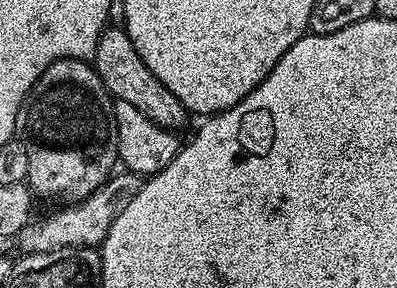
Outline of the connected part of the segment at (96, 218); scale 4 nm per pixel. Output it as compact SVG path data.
M127 171L117 172L100 185L92 194L82 201L69 204L58 213L44 217L40 222L30 223L18 234L18 242L24 248L25 254L49 253L59 249L82 249L85 247L99 247L106 239L110 223L134 197L142 184L141 174Z

